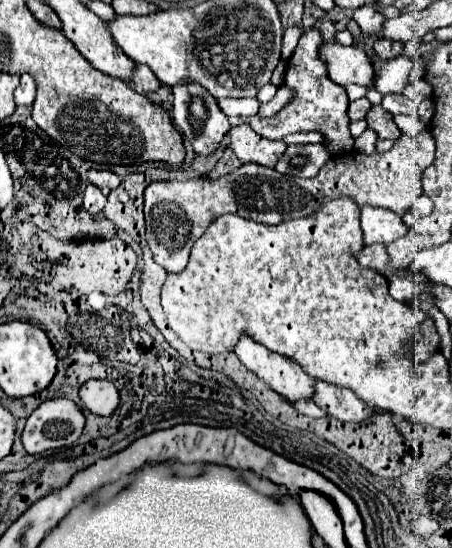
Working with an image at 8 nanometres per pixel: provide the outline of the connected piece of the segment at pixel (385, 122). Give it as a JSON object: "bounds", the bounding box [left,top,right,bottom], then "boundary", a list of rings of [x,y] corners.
{"bounds":[365,106,401,140],"boundary":[[[373,106],[369,110],[369,114],[365,116],[367,124],[371,130],[375,130],[379,138],[389,138],[389,140],[397,140],[401,136],[401,130],[395,126],[393,116],[383,110],[381,106]]]}

